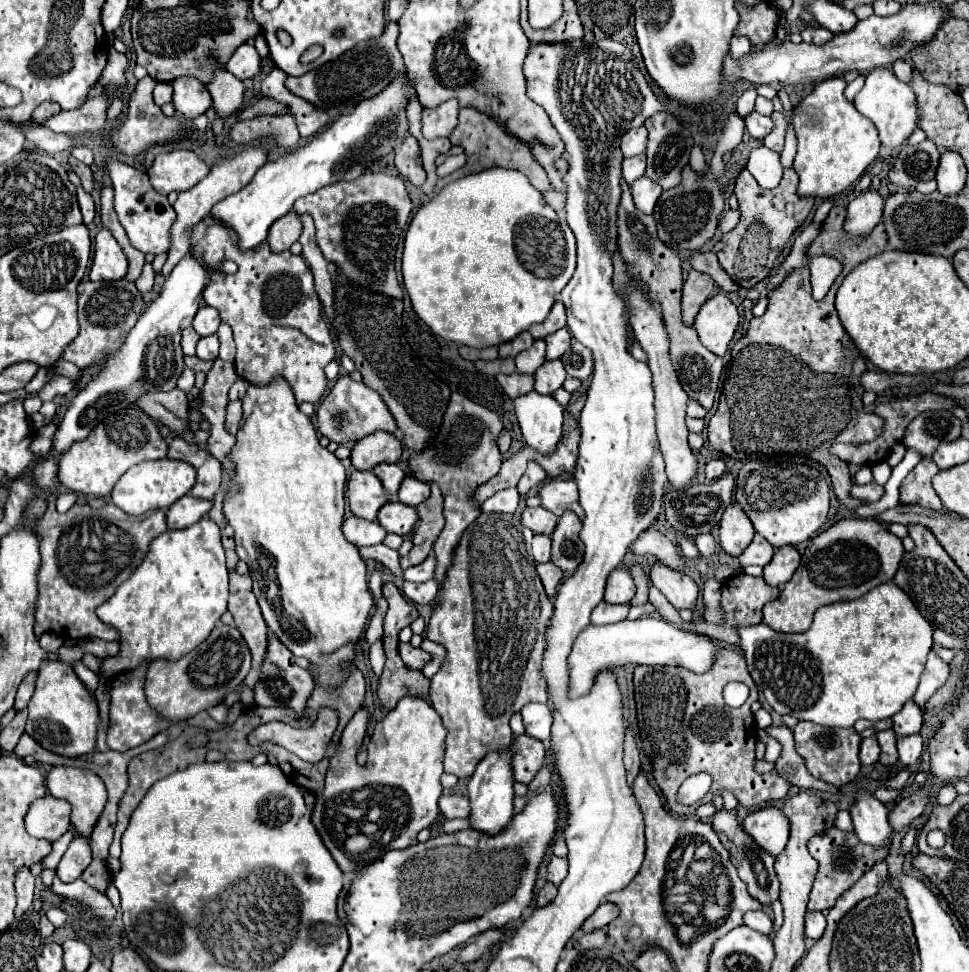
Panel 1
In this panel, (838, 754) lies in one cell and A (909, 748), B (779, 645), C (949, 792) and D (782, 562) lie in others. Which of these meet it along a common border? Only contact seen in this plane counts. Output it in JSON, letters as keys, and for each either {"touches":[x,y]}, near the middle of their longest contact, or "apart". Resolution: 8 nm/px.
{"A":"apart","B":{"touches":[825,726]},"C":"apart","D":"apart"}

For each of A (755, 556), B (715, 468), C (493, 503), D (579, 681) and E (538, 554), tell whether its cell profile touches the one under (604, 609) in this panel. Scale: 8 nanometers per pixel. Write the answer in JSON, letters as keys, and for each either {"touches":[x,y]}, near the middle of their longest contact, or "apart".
{"A":"apart","B":"apart","C":"apart","D":{"touches":[608,623]},"E":"apart"}

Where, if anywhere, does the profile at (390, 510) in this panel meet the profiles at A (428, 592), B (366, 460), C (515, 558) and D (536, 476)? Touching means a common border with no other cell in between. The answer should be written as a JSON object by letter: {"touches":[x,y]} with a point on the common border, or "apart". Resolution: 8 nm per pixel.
{"A":"apart","B":"apart","C":"apart","D":"apart"}

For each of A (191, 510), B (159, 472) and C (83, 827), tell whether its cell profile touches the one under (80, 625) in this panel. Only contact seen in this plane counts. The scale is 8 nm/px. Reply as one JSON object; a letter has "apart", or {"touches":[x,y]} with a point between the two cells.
{"A":{"touches":[165,520]},"B":{"touches":[132,515]},"C":"apart"}

